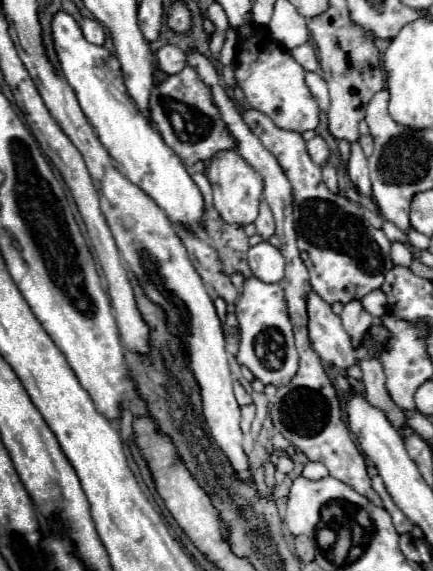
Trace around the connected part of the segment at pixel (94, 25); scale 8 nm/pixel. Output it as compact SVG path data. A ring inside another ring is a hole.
M85 19L83 25L81 25L81 29L83 29L83 35L85 35L85 39L87 39L89 43L93 43L93 45L103 45L103 41L105 41L105 29L103 29L103 25L101 25L99 21L95 21L95 19Z

